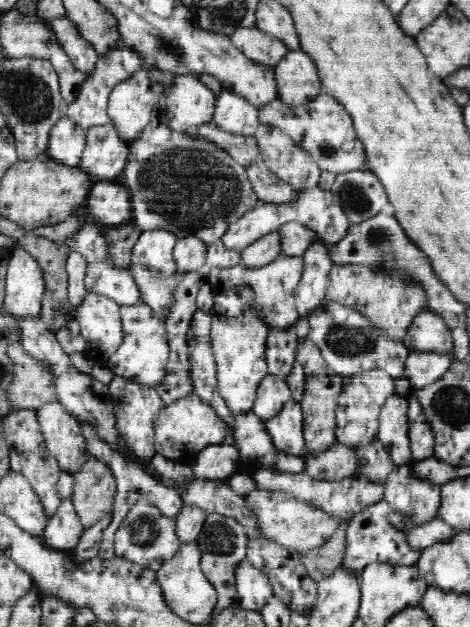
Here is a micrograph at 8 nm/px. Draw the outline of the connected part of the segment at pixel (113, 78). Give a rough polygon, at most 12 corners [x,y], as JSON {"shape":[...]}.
{"shape":[[111,48],[94,69],[71,119],[87,129],[109,123],[106,107],[117,84],[141,69],[135,53]]}

